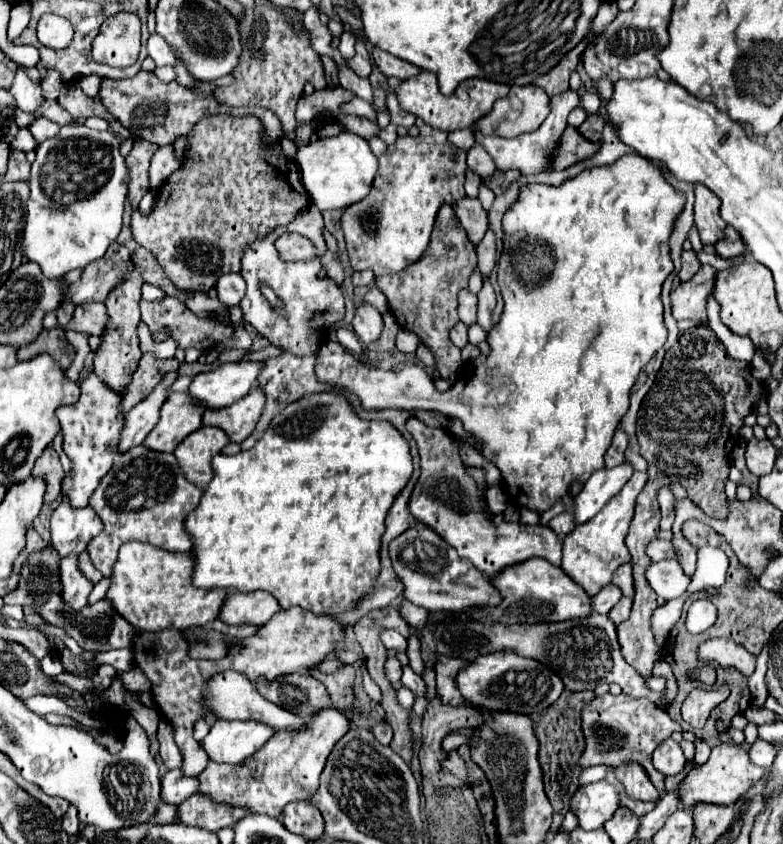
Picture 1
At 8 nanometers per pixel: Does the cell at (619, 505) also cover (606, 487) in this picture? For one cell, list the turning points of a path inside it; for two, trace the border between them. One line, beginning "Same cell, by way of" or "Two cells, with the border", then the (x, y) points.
Two cells, with the border (577, 525), (582, 525), (592, 520), (610, 501), (610, 498), (613, 498), (622, 490), (624, 484), (628, 482), (635, 471)

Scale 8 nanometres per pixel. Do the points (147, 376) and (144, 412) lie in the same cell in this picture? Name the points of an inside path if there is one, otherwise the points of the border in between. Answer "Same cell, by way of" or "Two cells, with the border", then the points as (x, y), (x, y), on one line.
Two cells, with the border (123, 413), (128, 413), (134, 406), (142, 402), (144, 398), (147, 398), (152, 393), (152, 390), (162, 381), (164, 374), (177, 372)

